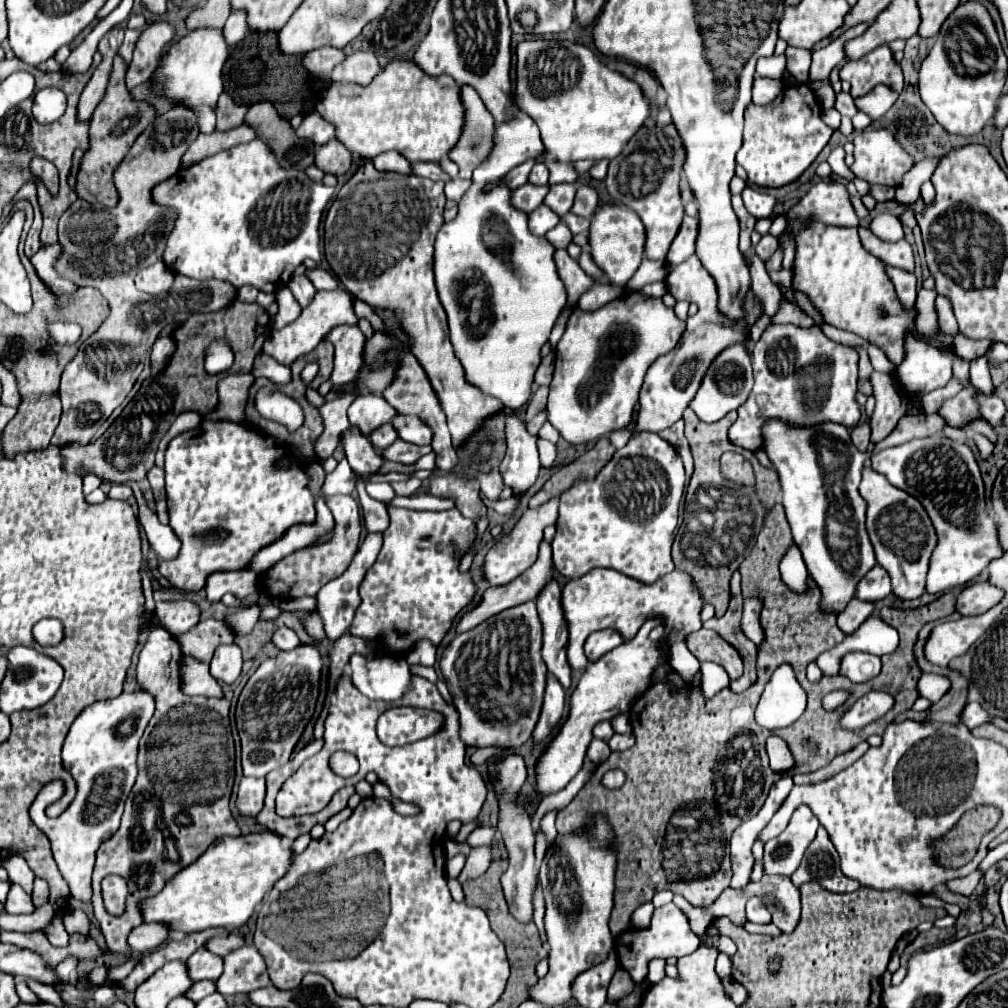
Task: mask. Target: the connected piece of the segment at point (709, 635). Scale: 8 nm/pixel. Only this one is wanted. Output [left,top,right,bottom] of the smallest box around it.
[686,629,742,679]

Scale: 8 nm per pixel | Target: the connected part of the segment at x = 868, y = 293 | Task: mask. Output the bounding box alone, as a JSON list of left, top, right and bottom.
[794,223,914,365]

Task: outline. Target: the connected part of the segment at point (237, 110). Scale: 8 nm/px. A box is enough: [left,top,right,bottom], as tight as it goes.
[216,93,248,131]

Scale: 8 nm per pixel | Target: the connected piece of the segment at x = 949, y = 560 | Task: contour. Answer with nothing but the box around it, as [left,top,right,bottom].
[872,435,1002,595]

